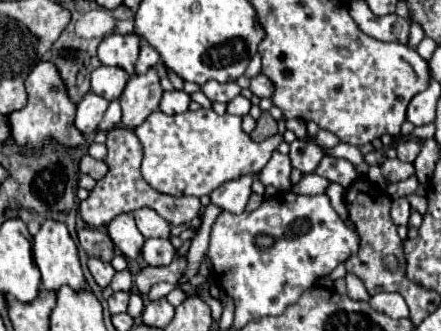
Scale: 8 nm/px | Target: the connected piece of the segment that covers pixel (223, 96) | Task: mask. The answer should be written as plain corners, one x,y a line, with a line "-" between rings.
208,81
206,85
202,85
202,93
204,93
210,101
230,103
236,95
240,95
240,87
238,87
238,83
218,83
218,81

